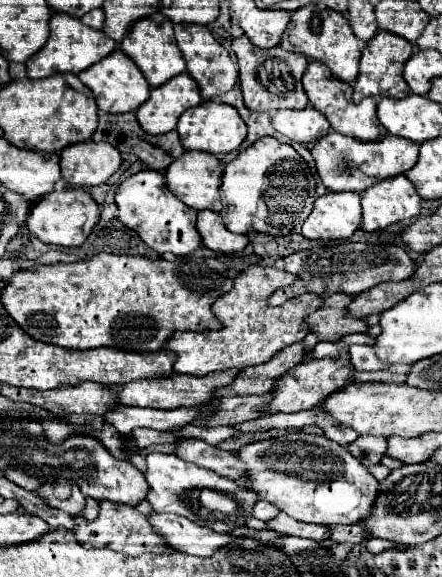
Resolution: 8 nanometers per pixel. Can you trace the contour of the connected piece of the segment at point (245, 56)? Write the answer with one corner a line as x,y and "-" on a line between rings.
245,35
233,39
231,49
239,59
239,81
245,97
245,107
251,111
277,111
277,109
305,109
309,105
307,93
301,85
301,75
309,65
309,57
285,51
281,45
271,49
255,47

